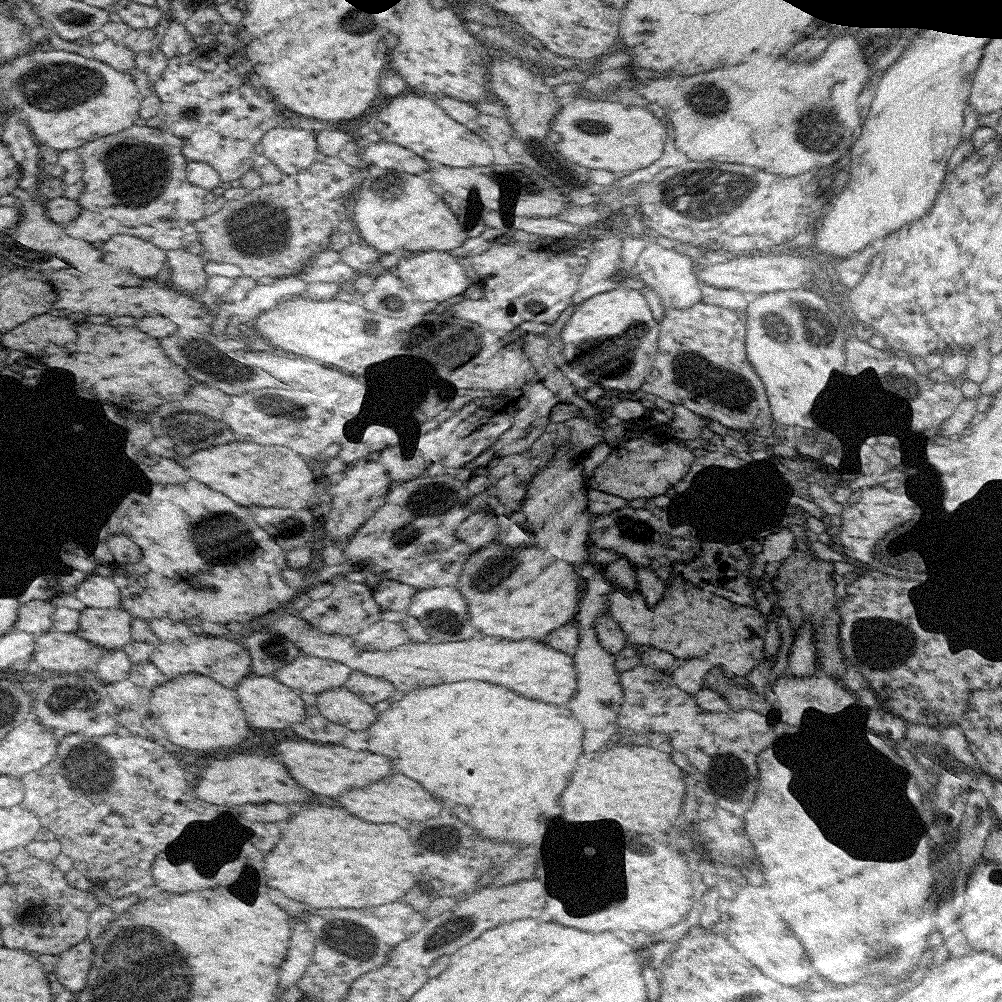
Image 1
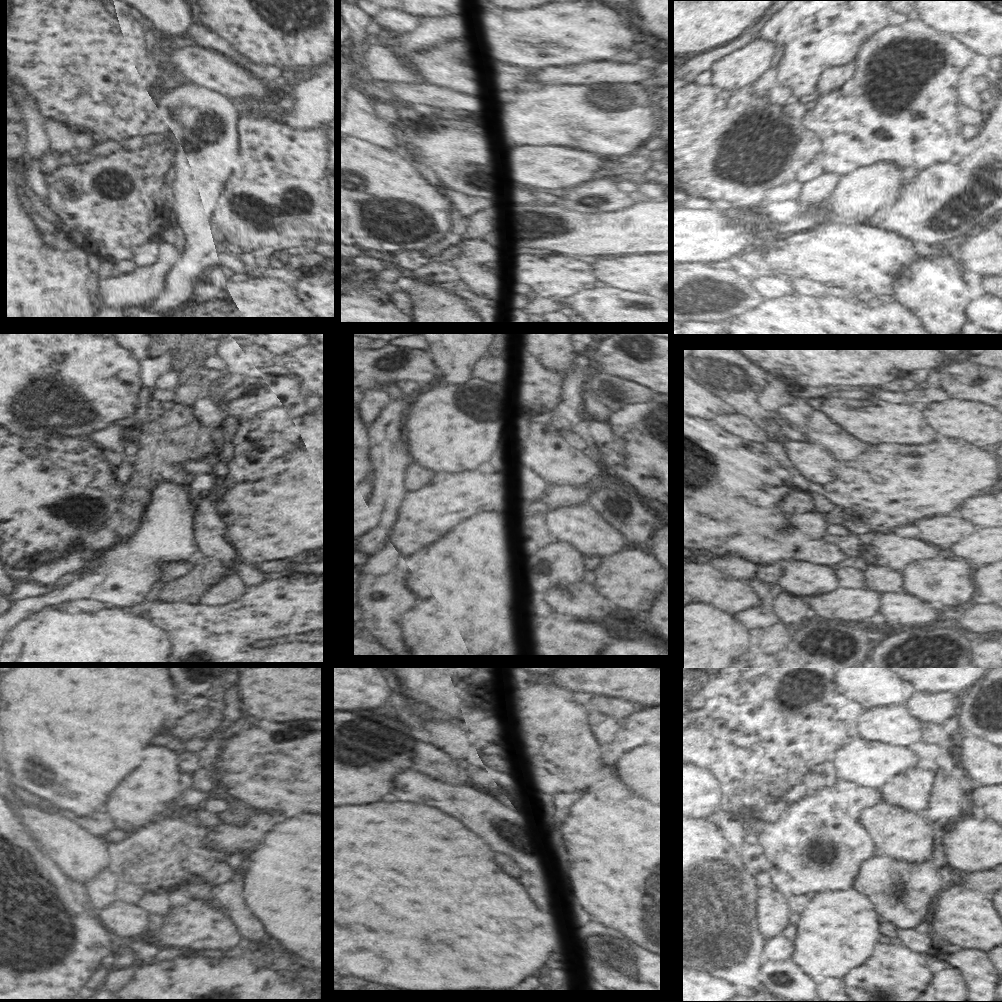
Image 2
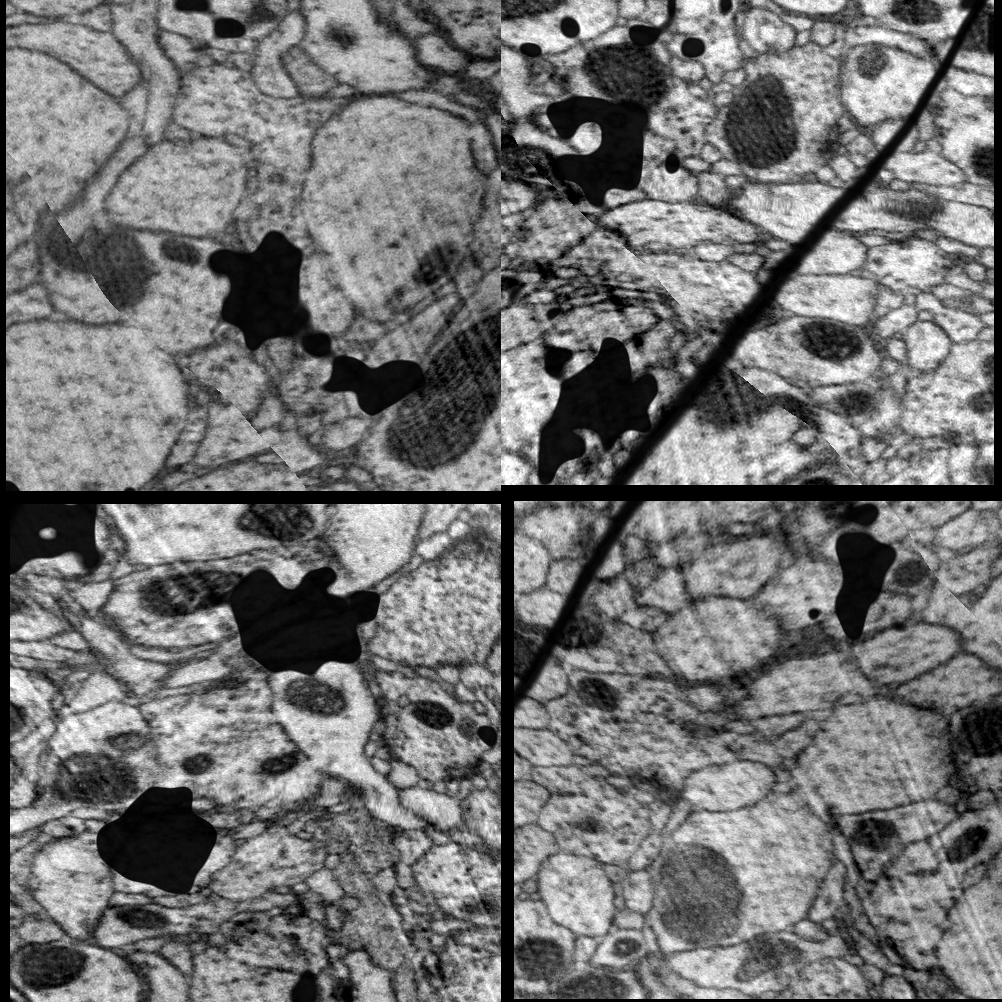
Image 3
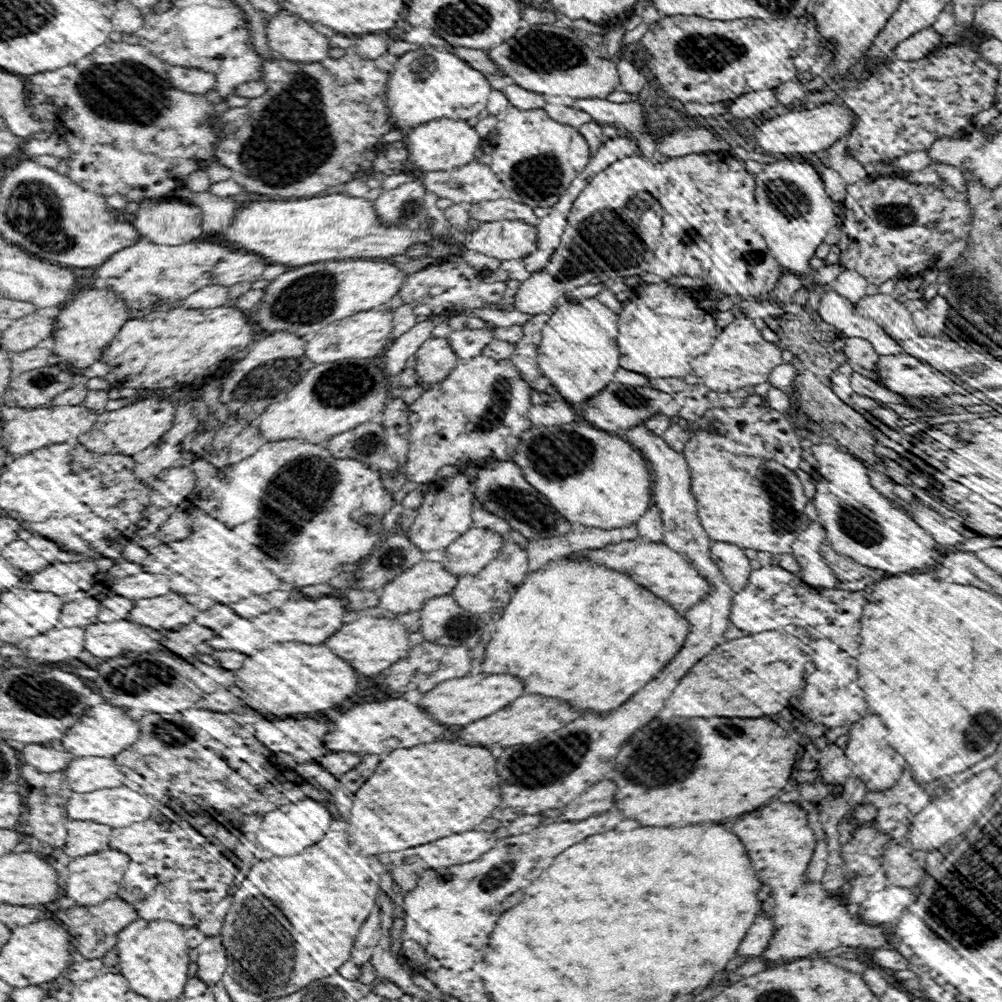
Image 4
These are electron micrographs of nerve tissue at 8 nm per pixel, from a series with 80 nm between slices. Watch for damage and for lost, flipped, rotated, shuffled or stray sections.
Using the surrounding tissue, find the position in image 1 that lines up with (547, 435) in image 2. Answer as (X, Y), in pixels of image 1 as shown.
(347, 594)

